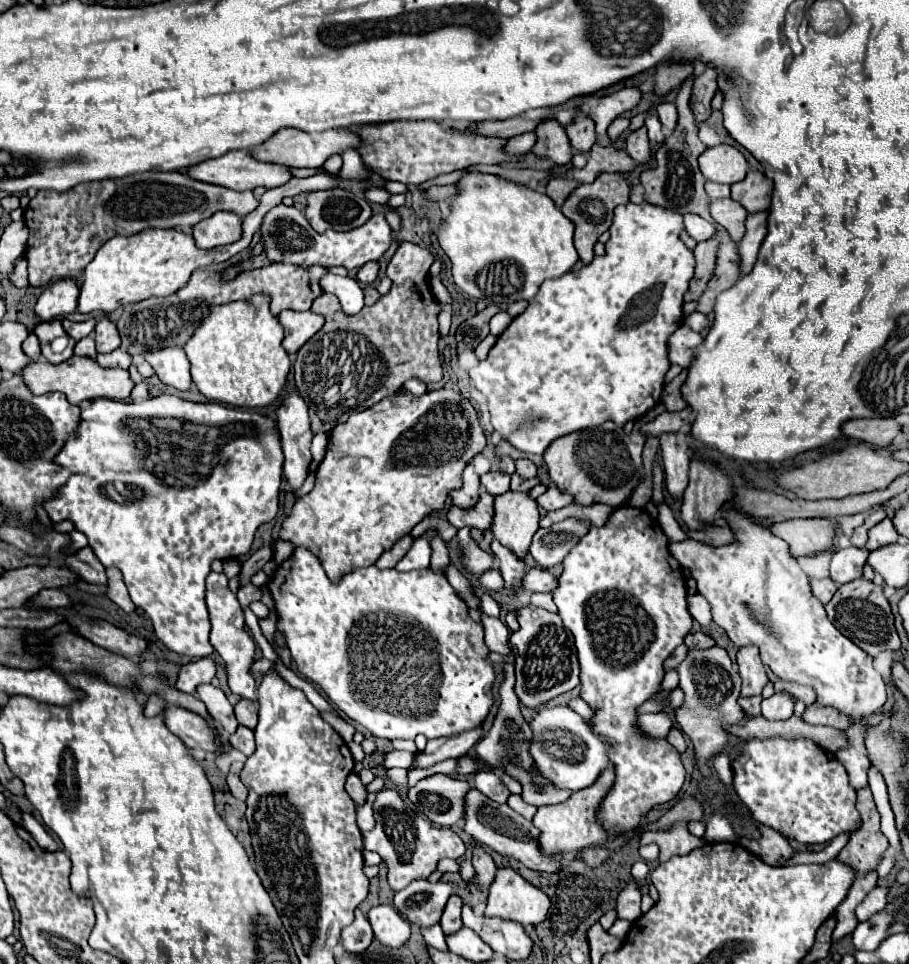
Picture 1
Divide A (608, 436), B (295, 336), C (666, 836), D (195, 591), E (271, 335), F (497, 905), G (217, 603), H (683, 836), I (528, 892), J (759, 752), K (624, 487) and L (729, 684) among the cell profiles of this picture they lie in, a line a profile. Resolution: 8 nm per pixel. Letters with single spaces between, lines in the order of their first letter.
A K
B
C H
D
E
F I
G
J
L

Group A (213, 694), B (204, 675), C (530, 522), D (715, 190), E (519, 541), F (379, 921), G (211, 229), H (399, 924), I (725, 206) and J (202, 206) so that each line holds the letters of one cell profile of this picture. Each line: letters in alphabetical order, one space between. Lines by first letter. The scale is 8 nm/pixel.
A
B
C E
D
F H
G
I
J

